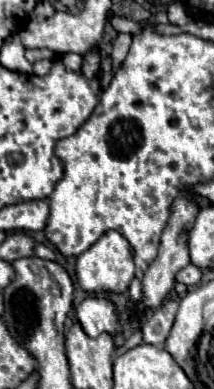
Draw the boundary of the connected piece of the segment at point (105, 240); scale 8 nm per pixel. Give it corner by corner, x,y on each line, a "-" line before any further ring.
106,232
92,248
88,248
84,254
76,260
76,276
78,284
88,294
98,292
114,292
122,294
128,290
132,278
134,278
134,260
132,260
132,248
124,236
118,232

